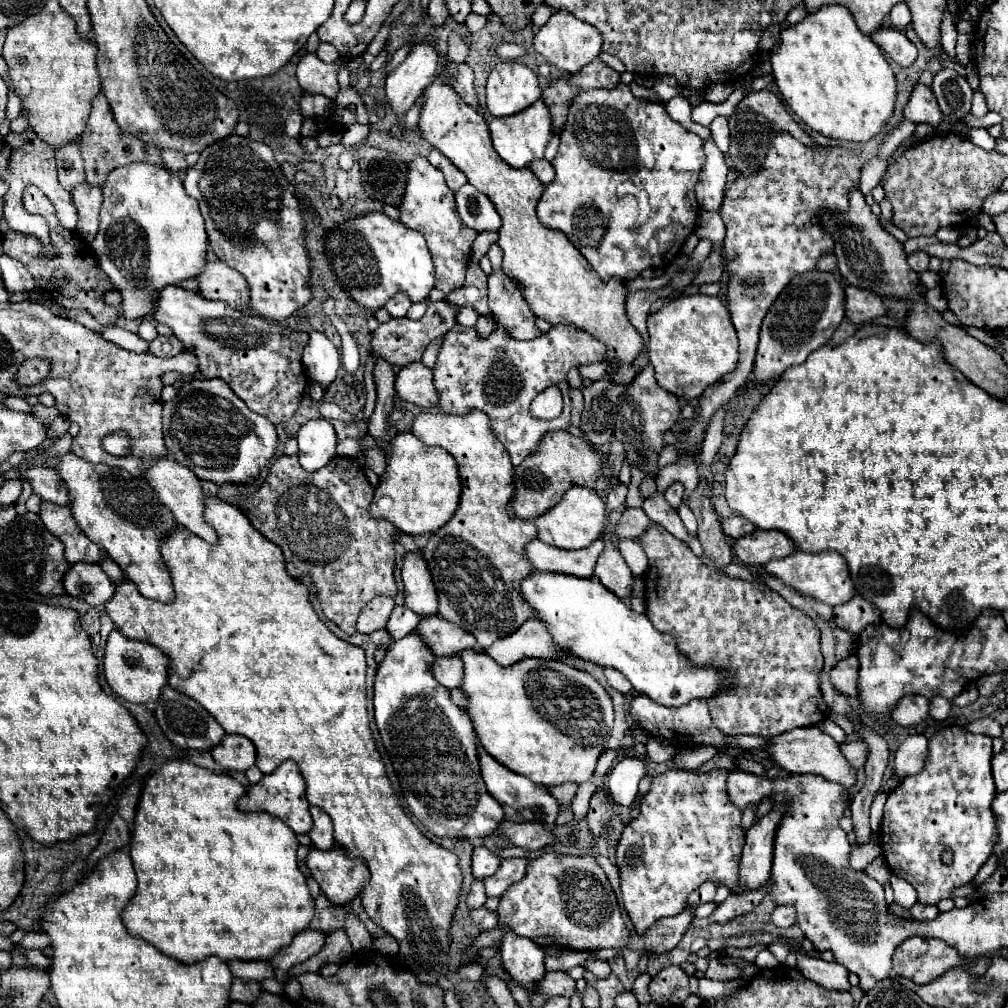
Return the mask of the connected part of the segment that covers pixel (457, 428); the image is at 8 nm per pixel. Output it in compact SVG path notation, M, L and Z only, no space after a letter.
M422 412L414 420L412 434L426 446L448 450L458 464L462 478L460 506L452 520L428 538L422 554L440 598L438 612L474 634L480 648L486 650L536 616L520 600L520 584L524 576L534 572L532 562L524 556L524 544L536 538L536 526L534 522L508 516L508 502L514 494L514 468L506 448L492 434L484 412L470 412L466 416Z

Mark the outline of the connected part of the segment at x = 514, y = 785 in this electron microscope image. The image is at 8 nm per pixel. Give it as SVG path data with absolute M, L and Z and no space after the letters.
M484 748L480 752L480 770L488 792L500 804L508 804L516 812L522 812L526 808L532 812L540 810L542 822L554 824L560 808L544 786L538 786L532 780L510 772L500 762L496 762Z

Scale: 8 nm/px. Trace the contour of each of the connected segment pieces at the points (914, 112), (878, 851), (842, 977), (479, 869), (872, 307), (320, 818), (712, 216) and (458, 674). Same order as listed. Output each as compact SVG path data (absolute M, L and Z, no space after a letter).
M916 84L914 92L912 92L912 96L904 108L904 116L910 122L930 124L934 128L944 120L944 114L940 112L932 90L924 84Z
M874 834L872 836L872 844L862 844L856 852L852 850L852 856L850 856L850 866L856 868L856 870L864 870L874 858L882 856L882 848L878 844L878 836Z
M798 954L798 966L796 966L808 980L828 988L828 990L850 990L848 982L848 970L840 966L838 962L826 962L822 958L810 958L806 954Z
M484 846L474 848L474 852L472 852L472 876L474 878L484 880L484 878L492 876L498 870L498 866L500 866L500 858L494 852L490 852Z
M846 288L846 318L850 318L854 324L864 324L868 320L880 318L888 312L880 296L874 296L874 292L864 292L860 288Z
M310 806L310 814L314 820L314 826L308 834L312 838L312 846L318 850L330 850L334 846L330 816L324 810L320 810L318 806Z
M718 210L716 212L700 212L694 234L698 238L708 238L714 244L722 242L724 236L726 236L726 228L724 228L724 222L722 222L720 212Z
M438 656L436 662L434 662L434 678L448 690L454 690L454 688L460 688L460 680L462 680L462 668L464 664L460 664L460 658L452 656Z

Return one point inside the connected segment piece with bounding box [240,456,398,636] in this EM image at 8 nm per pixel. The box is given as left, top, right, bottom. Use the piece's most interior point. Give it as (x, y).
(321, 521)

